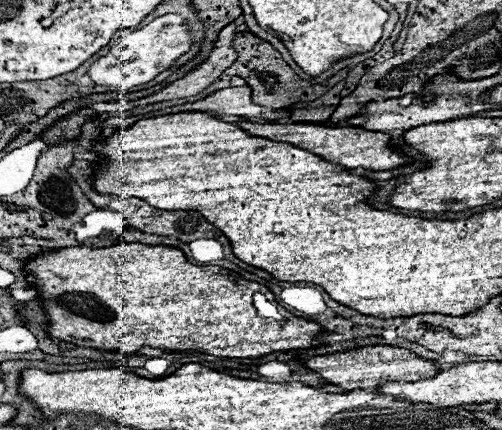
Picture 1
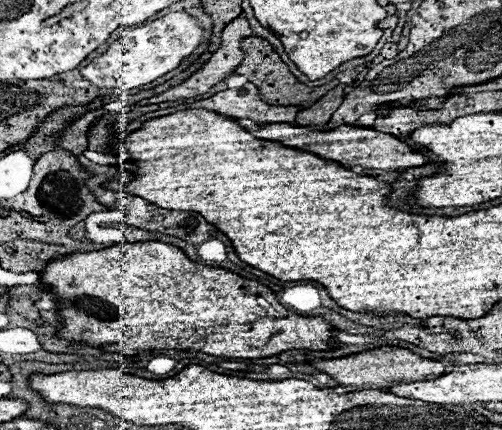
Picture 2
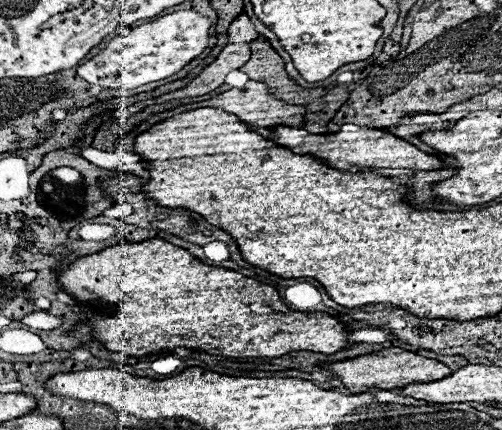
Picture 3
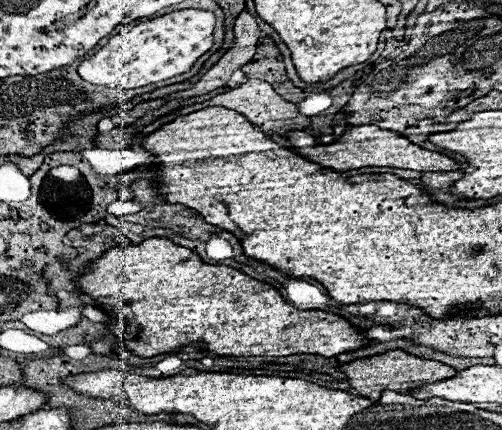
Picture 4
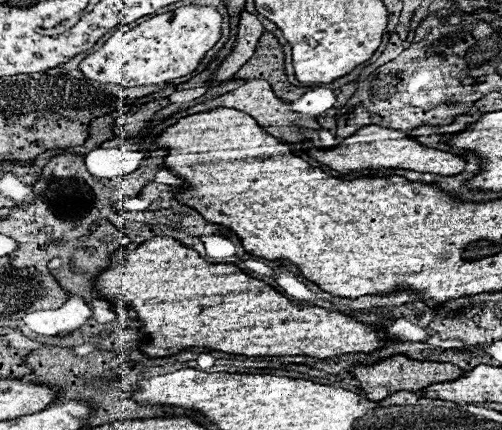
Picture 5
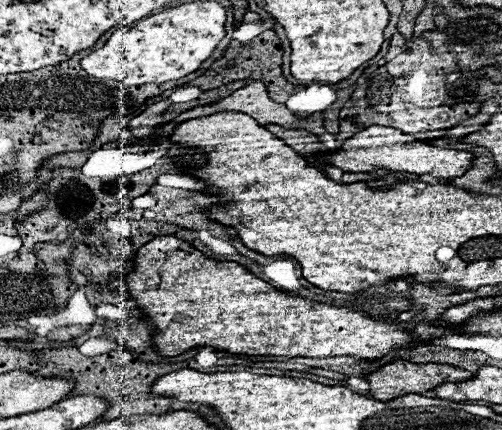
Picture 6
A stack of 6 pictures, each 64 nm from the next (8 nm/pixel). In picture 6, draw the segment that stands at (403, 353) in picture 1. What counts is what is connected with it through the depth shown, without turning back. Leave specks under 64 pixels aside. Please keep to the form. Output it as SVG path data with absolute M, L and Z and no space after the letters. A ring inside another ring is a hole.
M396 360L392 364L382 366L380 370L372 372L370 376L366 376L366 380L370 382L370 396L382 402L394 400L398 396L406 396L406 394L424 394L440 384L446 382L462 382L462 380L470 380L474 378L474 374L470 374L468 370L456 368L456 366L448 366L448 364L412 364L406 360Z

